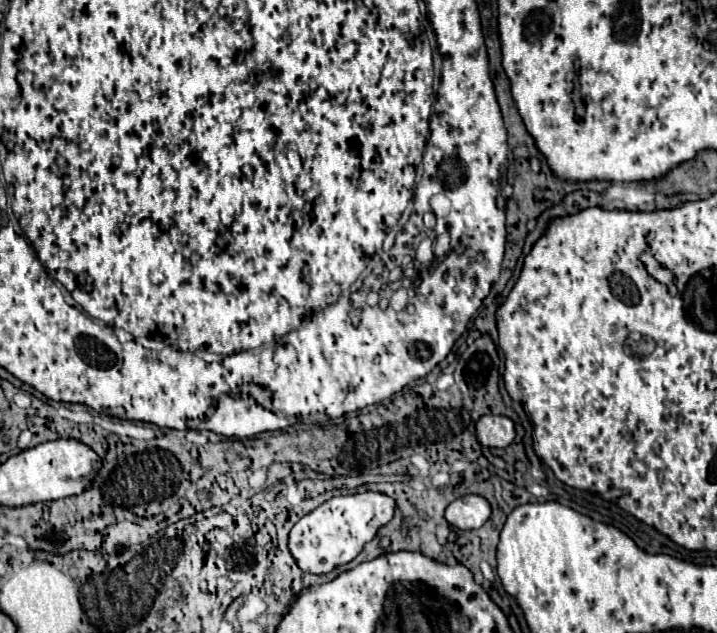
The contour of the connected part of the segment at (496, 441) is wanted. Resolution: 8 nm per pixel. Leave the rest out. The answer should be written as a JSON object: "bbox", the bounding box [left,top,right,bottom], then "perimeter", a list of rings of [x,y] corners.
{"bbox":[475,415,515,447],"perimeter":[[[483,415],[475,427],[477,439],[485,447],[507,447],[515,439],[515,425],[503,415]]]}

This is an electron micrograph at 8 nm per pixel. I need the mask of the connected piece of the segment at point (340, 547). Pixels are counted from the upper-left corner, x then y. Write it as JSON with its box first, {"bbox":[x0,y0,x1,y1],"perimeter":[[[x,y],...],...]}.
{"bbox":[289,491,395,573],"perimeter":[[[365,491],[359,495],[333,497],[315,511],[301,517],[289,533],[289,549],[303,571],[329,573],[337,565],[349,563],[365,543],[369,543],[379,527],[387,525],[395,515],[395,499],[385,493]]]}

